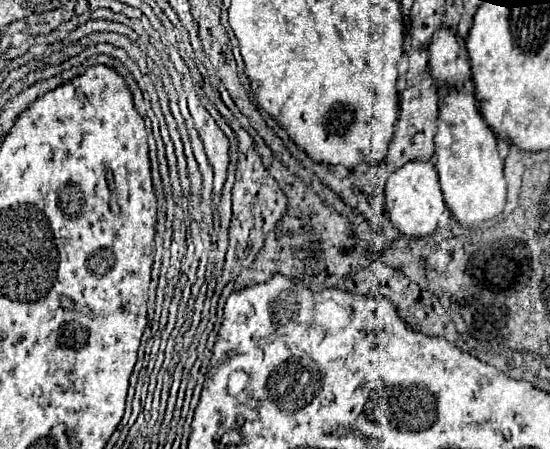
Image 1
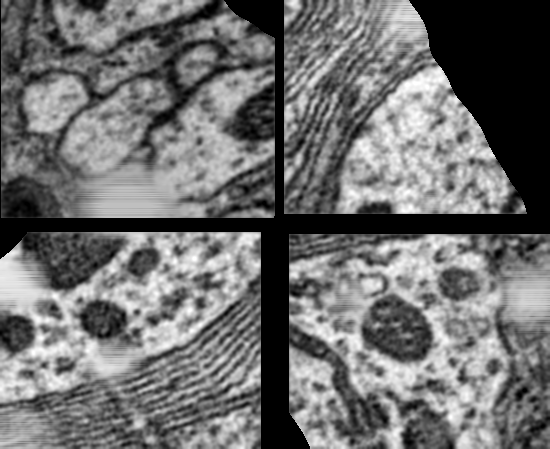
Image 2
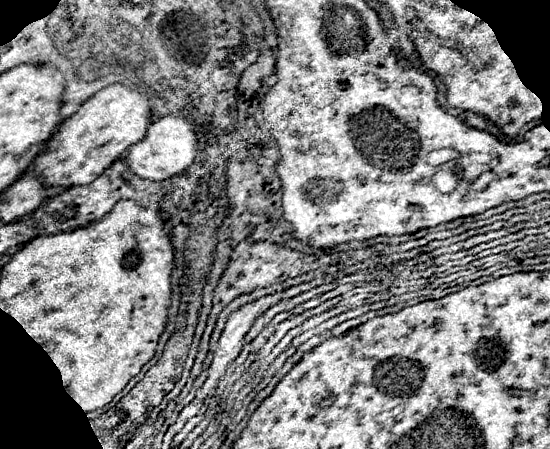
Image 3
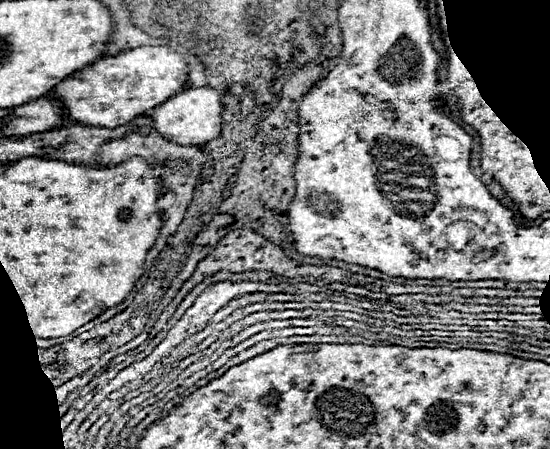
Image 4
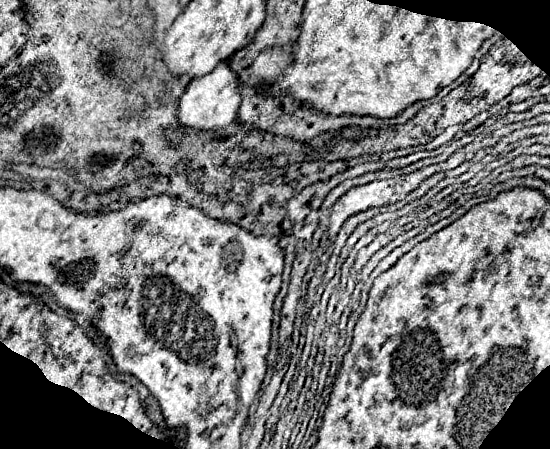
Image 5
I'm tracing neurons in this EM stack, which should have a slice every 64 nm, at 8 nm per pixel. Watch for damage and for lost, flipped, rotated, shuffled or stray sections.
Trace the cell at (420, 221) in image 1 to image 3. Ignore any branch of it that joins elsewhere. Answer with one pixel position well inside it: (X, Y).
(169, 147)

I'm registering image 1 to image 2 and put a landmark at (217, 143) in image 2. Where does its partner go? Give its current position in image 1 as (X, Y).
(530, 71)

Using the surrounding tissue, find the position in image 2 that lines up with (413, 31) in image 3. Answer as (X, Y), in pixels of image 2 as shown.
(361, 438)

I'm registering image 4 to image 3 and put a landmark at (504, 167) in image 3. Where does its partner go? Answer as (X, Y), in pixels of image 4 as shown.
(510, 245)

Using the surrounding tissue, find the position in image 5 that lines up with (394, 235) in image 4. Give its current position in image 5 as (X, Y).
(235, 338)

